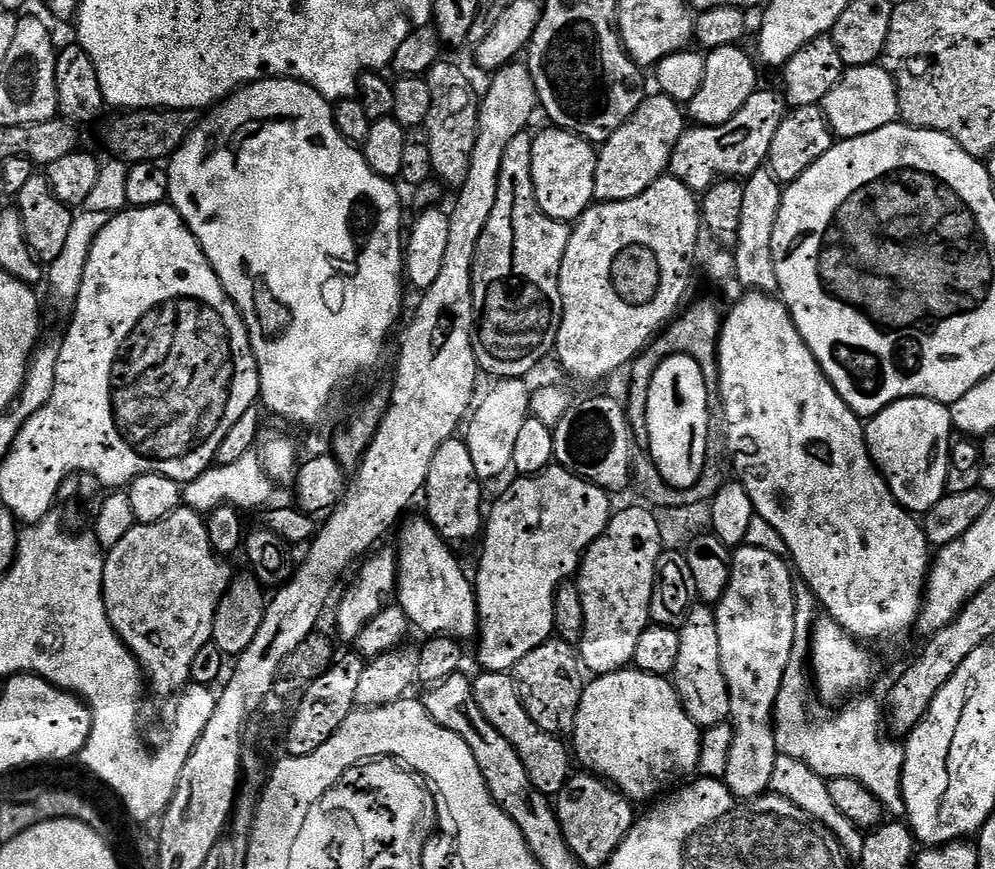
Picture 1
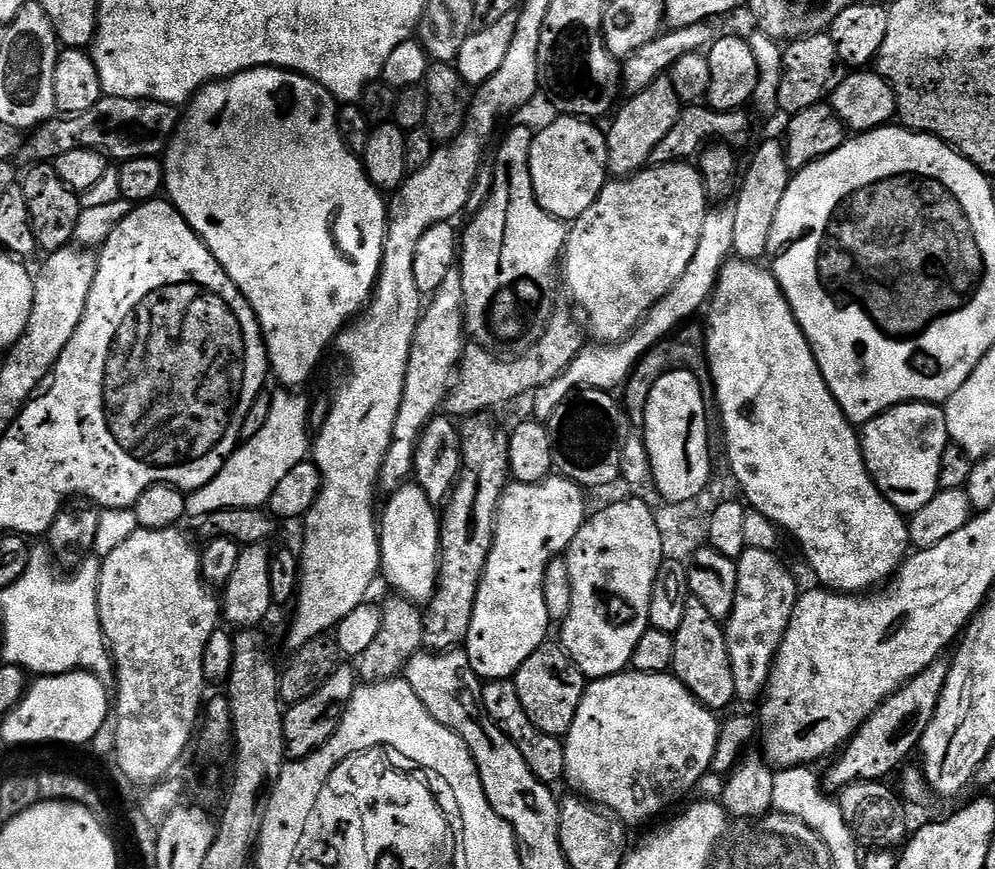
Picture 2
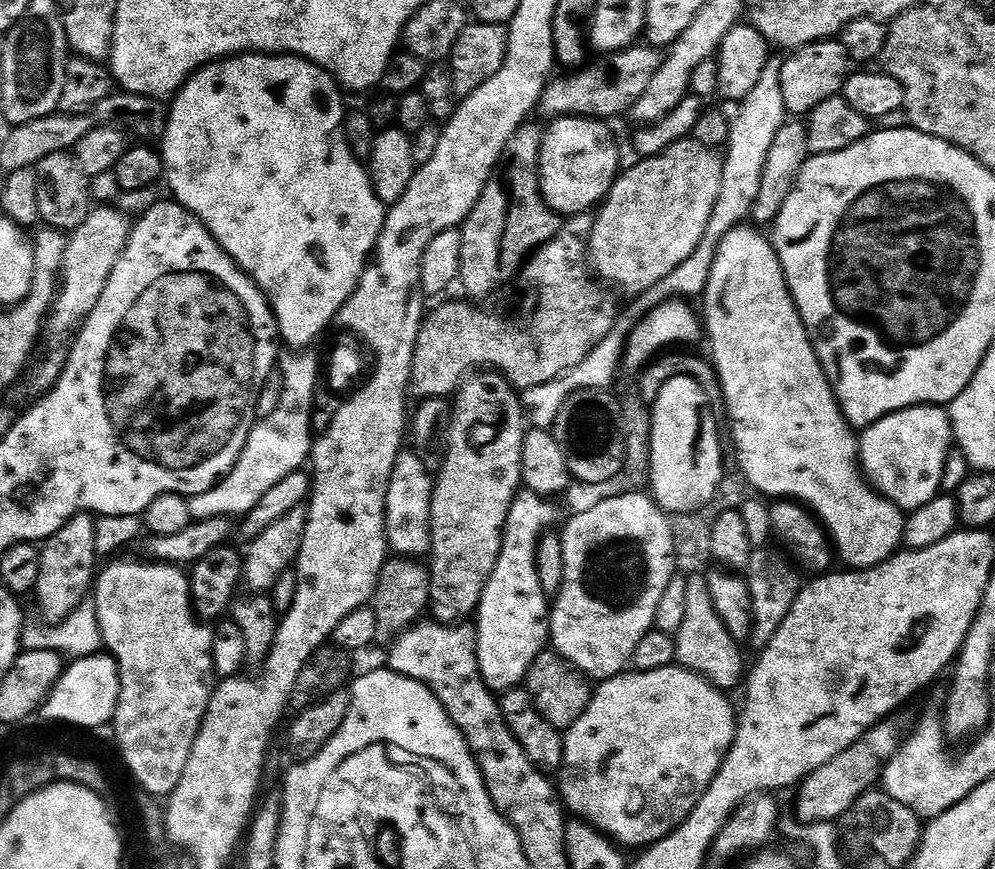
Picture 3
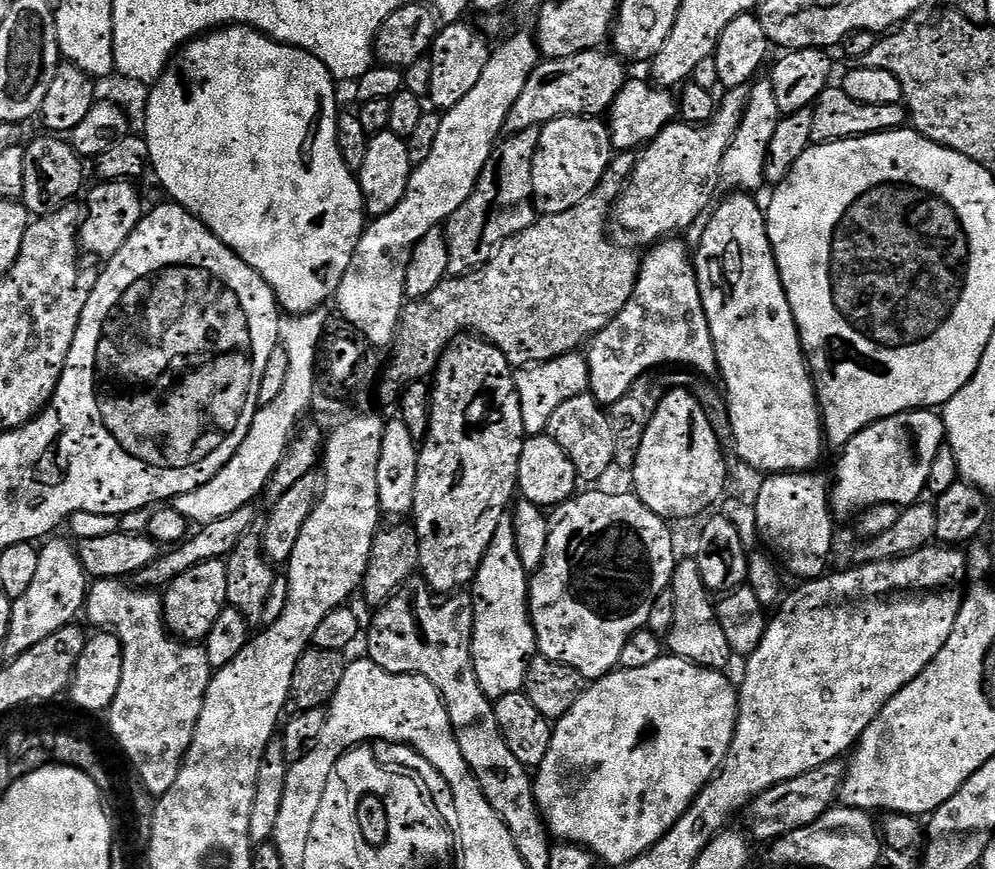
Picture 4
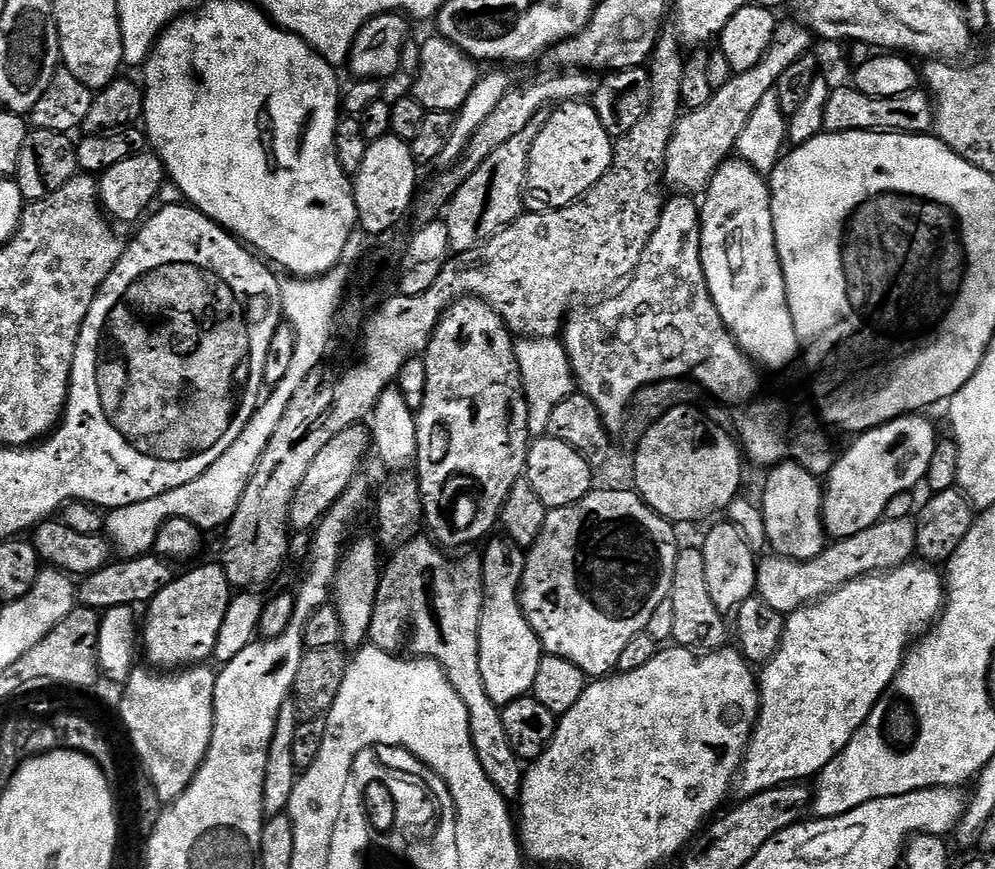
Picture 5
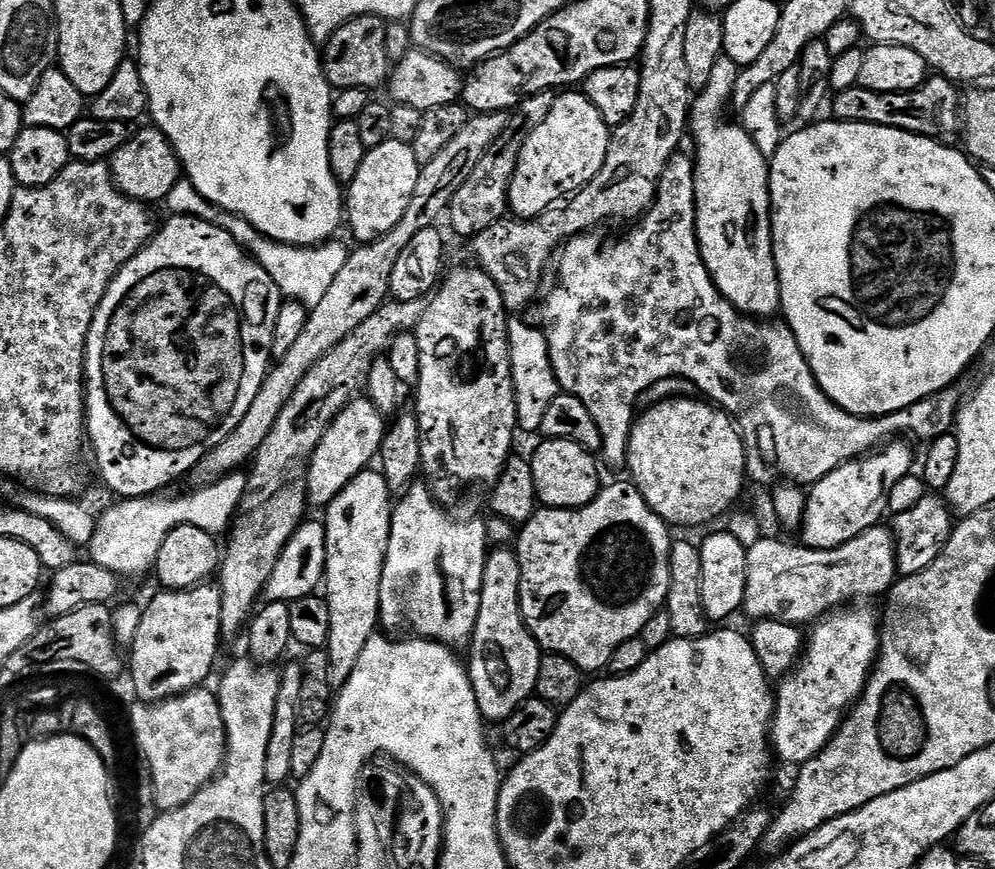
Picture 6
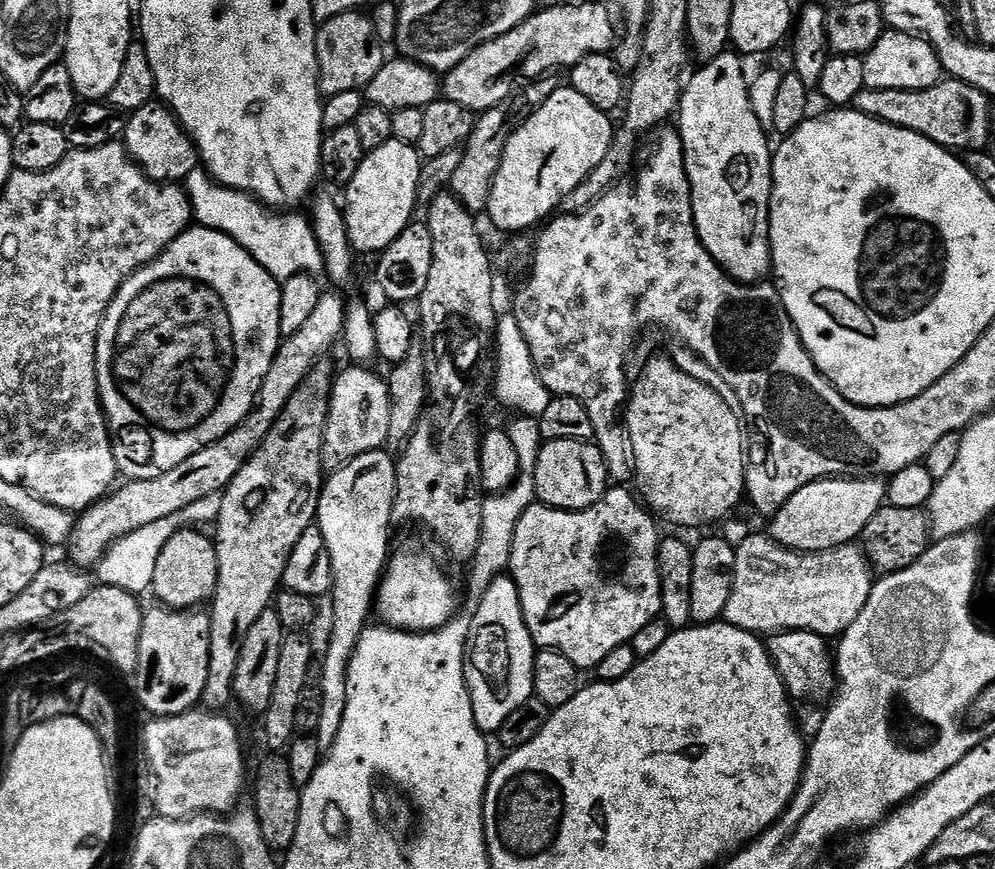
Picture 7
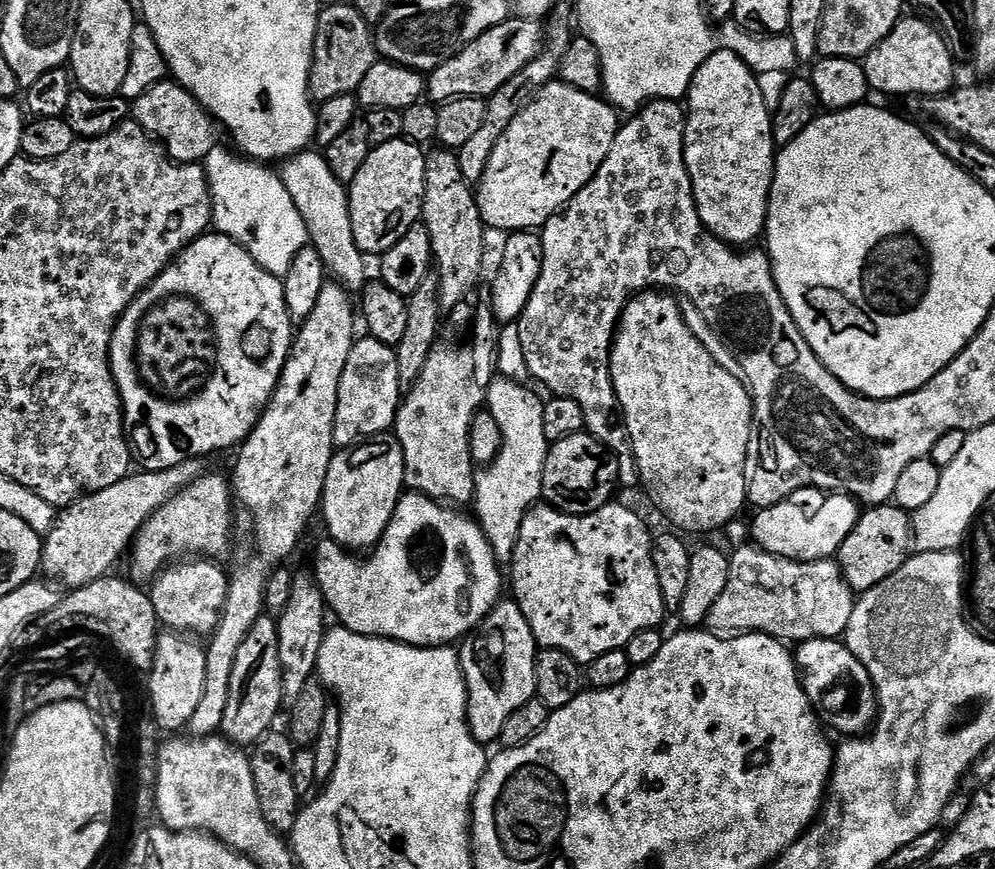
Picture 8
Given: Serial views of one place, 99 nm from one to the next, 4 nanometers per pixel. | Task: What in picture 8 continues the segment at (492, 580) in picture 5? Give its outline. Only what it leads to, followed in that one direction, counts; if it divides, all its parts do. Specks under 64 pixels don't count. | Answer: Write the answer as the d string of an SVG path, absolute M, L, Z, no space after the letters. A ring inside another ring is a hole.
M504 598L475 632L459 645L460 665L468 687L468 725L472 737L485 746L495 745L502 726L518 706L526 706L536 695L538 645L515 599Z

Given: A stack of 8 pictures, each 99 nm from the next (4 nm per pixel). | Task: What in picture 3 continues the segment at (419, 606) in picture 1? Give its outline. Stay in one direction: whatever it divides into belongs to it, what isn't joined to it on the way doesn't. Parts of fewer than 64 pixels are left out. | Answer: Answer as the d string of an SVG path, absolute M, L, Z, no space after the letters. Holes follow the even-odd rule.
M415 451L400 452L388 478L388 489L384 499L384 532L388 535L389 549L397 557L420 558L423 552L425 555L429 551L430 529L428 522L432 505L433 483L429 468L425 466Z

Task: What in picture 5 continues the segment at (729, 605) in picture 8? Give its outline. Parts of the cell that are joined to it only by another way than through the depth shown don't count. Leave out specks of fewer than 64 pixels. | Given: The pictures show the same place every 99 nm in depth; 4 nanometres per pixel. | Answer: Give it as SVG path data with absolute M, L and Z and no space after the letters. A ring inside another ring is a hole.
M908 514L893 520L885 518L870 526L870 530L862 530L862 534L829 543L824 552L808 561L791 560L775 554L765 555L756 565L756 595L762 597L766 606L782 614L796 612L824 596L829 596L846 582L860 576L870 576L873 572L889 572L891 568L909 563L915 550L915 519Z

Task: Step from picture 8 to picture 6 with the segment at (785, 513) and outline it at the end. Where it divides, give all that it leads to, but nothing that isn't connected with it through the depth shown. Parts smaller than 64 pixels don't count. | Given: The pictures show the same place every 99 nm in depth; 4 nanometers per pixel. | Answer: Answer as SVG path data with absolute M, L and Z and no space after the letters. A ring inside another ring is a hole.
M888 442L879 450L838 466L826 478L807 489L802 525L806 548L837 548L850 538L877 527L888 512L888 493L913 471L912 448L908 442Z

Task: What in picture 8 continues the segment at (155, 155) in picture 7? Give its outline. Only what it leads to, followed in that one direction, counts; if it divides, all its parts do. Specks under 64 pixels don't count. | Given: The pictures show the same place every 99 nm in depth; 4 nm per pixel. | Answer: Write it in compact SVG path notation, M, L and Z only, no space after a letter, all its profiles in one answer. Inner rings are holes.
M171 78L150 86L146 94L130 104L131 119L157 144L164 147L170 159L178 164L199 164L221 143L222 129L216 119L196 101L194 94Z

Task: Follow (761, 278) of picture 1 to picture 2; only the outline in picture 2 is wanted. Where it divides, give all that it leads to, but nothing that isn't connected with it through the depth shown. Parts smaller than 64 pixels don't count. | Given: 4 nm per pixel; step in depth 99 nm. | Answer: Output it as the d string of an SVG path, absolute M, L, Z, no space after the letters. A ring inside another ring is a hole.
M779 139L768 140L765 144L760 144L756 148L756 153L752 156L752 161L748 164L748 169L743 169L742 179L738 184L738 191L734 196L734 205L731 209L734 218L734 244L732 251L739 259L760 262L768 256L768 239L770 230L774 226L774 218L778 214L778 205L782 202L782 194L786 194L788 181L790 179L790 169L788 159L784 153L783 143Z

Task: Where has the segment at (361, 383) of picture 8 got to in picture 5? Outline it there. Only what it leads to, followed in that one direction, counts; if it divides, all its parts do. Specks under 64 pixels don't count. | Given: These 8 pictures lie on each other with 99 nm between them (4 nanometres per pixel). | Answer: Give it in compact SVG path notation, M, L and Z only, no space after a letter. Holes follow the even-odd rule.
M363 423L355 424L352 428L342 430L338 438L332 441L320 451L314 458L310 470L306 470L306 478L298 485L294 494L294 502L290 506L288 515L289 525L293 529L308 528L315 529L316 525L328 515L328 511L342 498L342 494L357 477L360 463L364 460L364 454L370 448L370 432Z

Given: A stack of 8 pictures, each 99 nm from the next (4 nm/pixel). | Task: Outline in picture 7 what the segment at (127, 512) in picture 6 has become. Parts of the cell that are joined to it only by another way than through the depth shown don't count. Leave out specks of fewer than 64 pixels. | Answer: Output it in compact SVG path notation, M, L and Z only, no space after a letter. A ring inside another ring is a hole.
M220 496L202 498L202 502L194 502L194 506L186 506L186 510L178 510L178 514L170 514L170 518L158 518L158 522L150 522L150 526L142 526L142 530L134 530L134 534L126 534L121 540L115 540L108 548L107 554L100 559L94 569L94 576L100 584L114 586L118 590L126 590L133 594L147 593L154 582L154 566L158 566L158 554L162 554L162 546L174 538L174 534L189 526L215 525L220 513Z

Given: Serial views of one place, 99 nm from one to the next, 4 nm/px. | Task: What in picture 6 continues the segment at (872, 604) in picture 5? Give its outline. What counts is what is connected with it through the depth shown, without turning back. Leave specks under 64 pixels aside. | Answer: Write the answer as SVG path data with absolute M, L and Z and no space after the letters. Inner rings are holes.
M845 606L837 611L828 613L827 616L815 621L811 625L810 631L806 636L806 647L803 649L803 659L783 679L779 681L778 687L774 692L774 711L770 721L770 744L776 752L788 764L796 764L802 766L806 762L810 762L819 752L824 751L826 745L832 741L832 736L838 731L840 725L844 723L846 713L851 709L852 705L860 699L864 688L868 684L868 678L872 674L873 668L876 667L876 655L880 653L880 626L878 623L877 613L872 613L870 609L864 608L868 606Z

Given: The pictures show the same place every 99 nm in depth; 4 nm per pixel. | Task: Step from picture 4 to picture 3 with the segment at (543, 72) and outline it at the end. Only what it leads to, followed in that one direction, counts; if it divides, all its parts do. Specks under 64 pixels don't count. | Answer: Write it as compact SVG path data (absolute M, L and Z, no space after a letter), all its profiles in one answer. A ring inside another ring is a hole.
M633 46L624 48L621 52L609 52L603 58L596 58L591 62L585 63L583 66L577 67L575 70L569 71L568 76L560 76L549 79L544 86L544 92L541 93L538 101L538 112L547 118L559 118L562 116L586 116L593 120L611 121L611 116L620 116L631 113L632 107L638 102L638 98L642 98L643 91L646 90L647 83L654 76L658 66L660 65L662 56L657 49L651 46Z

